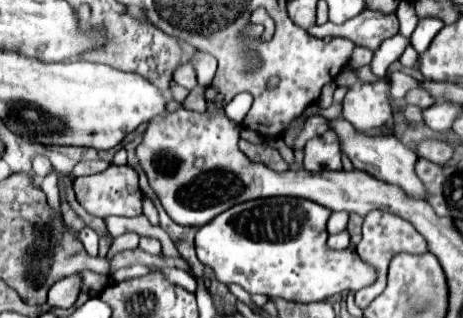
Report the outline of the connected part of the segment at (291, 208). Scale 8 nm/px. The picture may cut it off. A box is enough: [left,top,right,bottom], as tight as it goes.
[195,196,375,302]

